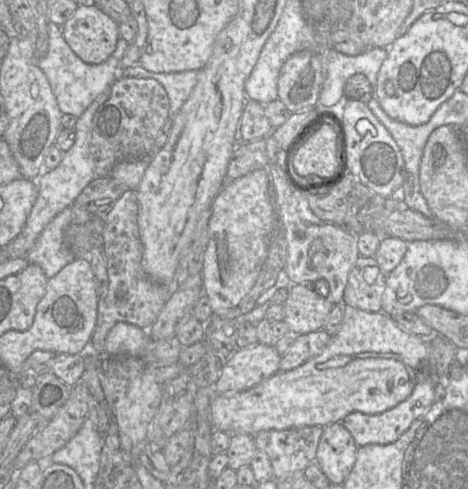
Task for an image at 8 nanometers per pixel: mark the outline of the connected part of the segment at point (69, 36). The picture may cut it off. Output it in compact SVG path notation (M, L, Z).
M78 5L72 16L61 26L63 37L72 51L87 64L104 62L115 50L119 23L105 14L98 5Z

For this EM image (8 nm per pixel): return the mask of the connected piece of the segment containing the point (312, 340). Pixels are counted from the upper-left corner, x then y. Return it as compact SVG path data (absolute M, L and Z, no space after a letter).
M324 330L299 335L289 350L281 357L279 371L292 370L320 354L332 336Z

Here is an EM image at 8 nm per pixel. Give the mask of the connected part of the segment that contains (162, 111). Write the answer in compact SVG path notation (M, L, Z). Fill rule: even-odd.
M125 77L115 80L108 99L92 118L89 150L96 176L110 176L112 168L121 161L151 159L160 150L156 139L168 119L169 108L169 97L155 79Z

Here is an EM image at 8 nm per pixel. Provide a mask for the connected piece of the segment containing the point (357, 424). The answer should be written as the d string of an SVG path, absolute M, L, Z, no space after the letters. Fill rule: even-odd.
M428 378L417 383L411 394L393 408L378 414L355 411L348 414L341 423L350 432L359 447L370 444L390 444L397 441L409 429L413 421L436 401L436 397L434 384Z

